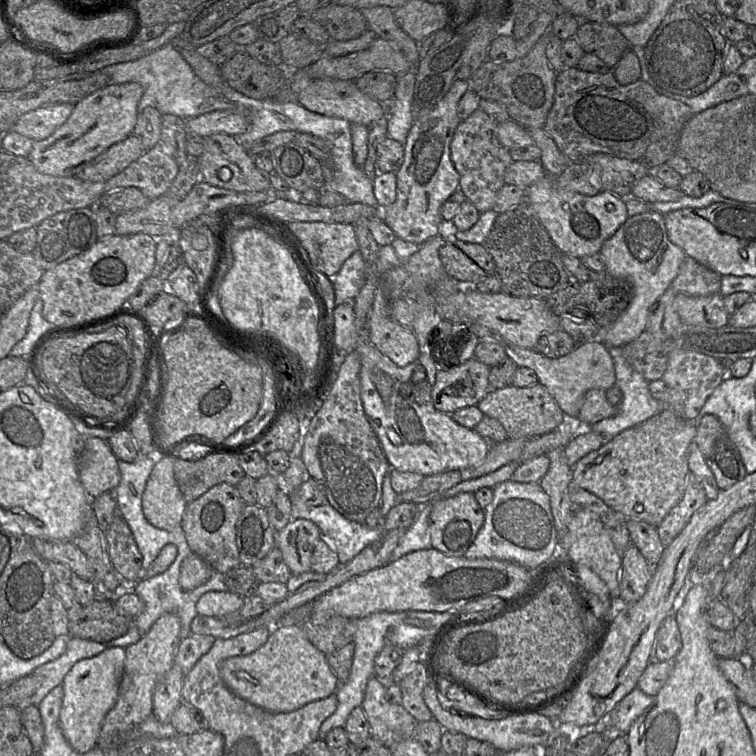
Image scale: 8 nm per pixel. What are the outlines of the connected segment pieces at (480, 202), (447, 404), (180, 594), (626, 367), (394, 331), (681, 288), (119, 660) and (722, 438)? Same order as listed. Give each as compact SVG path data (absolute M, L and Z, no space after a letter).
M476 110L457 127L450 145L451 160L459 174L459 191L482 214L493 210L496 197L505 185L504 177L513 160L509 150L495 137L497 124L482 110Z
M472 358L462 364L454 364L454 360L442 361L438 365L452 363L451 366L443 366L436 374L436 381L431 389L431 400L436 410L451 415L455 411L468 406L475 406L491 389L488 376L490 367Z
M176 526L175 537L169 539L168 544L174 544L177 547L177 557L169 568L156 576L138 581L134 586L134 593L144 602L144 610L136 618L132 618L132 622L137 626L140 633L145 635L157 619L166 613L177 614L181 619L181 638L191 634L190 625L192 620L197 615L196 604L199 598L209 591L226 592L228 587L225 584L224 574L213 571L209 580L203 585L193 590L183 590L179 585L180 565L182 561L191 555L192 551L189 548L184 532L181 526Z
M610 347L609 352L612 356L615 369L615 385L620 388L623 394L622 401L617 407L617 411L614 416L603 419L589 426L590 430L604 436L607 439L611 439L624 430L645 422L664 409L663 403L656 400L651 395L648 388L649 381L632 368L623 356L621 347Z
M377 287L368 319L369 339L382 354L404 367L417 361L419 344L411 327L402 326L389 316L389 306Z
M686 255L670 288L677 294L707 296L720 292L721 278L719 273Z
M110 647L96 656L77 661L65 675L59 725L76 752L87 753L97 746L103 720L118 697L125 659L125 648Z
M704 415L697 421L694 442L711 469L720 490L742 481L747 475L740 453L714 415Z

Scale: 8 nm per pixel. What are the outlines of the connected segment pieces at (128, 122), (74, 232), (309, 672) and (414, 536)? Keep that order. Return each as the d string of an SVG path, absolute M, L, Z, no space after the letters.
M137 82L108 84L78 101L64 124L46 139L35 141L28 160L41 173L75 177L109 147L133 134L143 87Z
M95 207L70 209L59 212L36 226L36 246L32 251L36 264L43 270L49 270L59 263L70 259L92 245L99 239L95 221Z
M301 625L271 628L267 642L251 654L222 661L221 677L243 700L272 713L286 713L335 693L339 680L327 662L327 655L308 639Z
M431 505L418 506L419 514L417 514L416 520L400 538L397 547L392 552L390 562L396 561L410 552L432 548L429 532Z

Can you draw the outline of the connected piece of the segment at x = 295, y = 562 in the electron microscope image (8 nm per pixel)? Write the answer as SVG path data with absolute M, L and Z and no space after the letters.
M292 519L281 531L275 533L275 547L281 551L292 575L311 571L311 557L320 538L318 526L306 519Z

